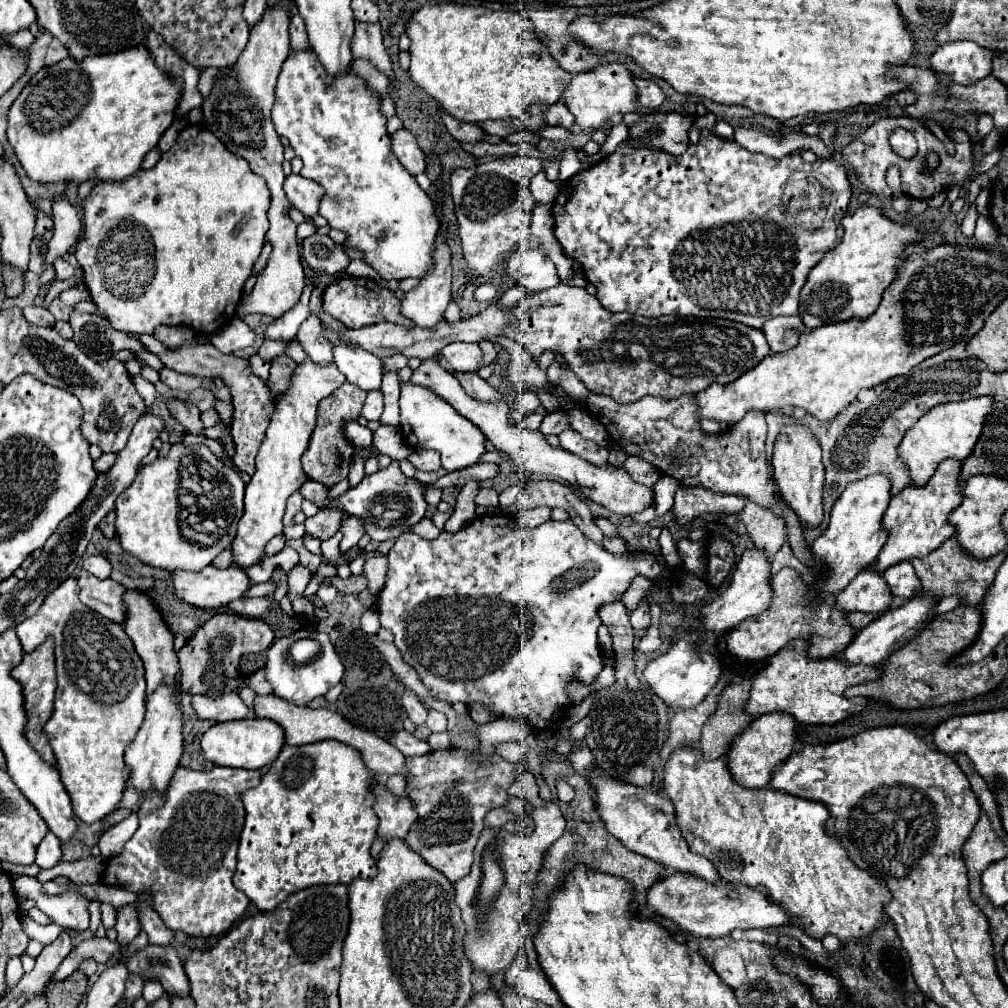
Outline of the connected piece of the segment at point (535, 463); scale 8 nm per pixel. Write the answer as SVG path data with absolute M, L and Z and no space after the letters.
M436 357L422 361L422 365L412 373L410 383L426 387L426 389L434 389L436 395L440 395L446 403L450 403L462 417L470 419L476 427L480 427L480 431L484 431L484 435L488 437L488 441L508 453L510 460L517 467L519 473L528 472L538 475L554 475L564 479L566 483L570 483L572 487L576 487L584 497L588 497L590 501L618 513L618 515L632 515L632 513L640 513L646 507L650 507L654 503L654 491L652 487L640 485L636 481L632 481L632 477L622 469L622 467L614 467L614 465L592 465L588 461L584 461L582 457L564 451L562 447L552 447L546 443L544 435L540 431L532 431L532 429L524 429L524 427L512 427L508 423L508 403L504 399L498 399L496 403L482 403L474 397L470 397L462 385L458 383L458 379L454 379L454 375L446 369L442 369L436 363Z

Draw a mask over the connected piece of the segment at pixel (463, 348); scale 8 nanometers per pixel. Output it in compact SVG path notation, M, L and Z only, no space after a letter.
M454 341L454 343L448 343L440 353L450 361L452 369L458 369L458 371L478 371L482 363L482 351L478 343Z

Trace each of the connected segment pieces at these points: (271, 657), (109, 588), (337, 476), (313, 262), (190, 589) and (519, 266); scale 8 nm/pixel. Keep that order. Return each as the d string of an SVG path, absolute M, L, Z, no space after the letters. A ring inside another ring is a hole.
M300 629L300 631L292 633L292 635L288 635L288 637L276 639L270 645L268 653L266 653L266 667L264 669L266 669L266 681L270 683L274 695L280 697L280 699L286 699L290 703L296 703L300 707L308 705L314 697L326 695L328 689L332 689L342 679L342 675L344 675L344 665L342 665L340 657L336 655L334 645L330 643L328 635L326 633L320 633L320 631L308 631L308 629ZM302 637L316 639L320 643L320 655L312 663L308 663L308 665L294 665L294 663L290 663L286 659L288 657L288 649L290 649L290 645L296 639L302 639Z
M82 569L78 577L80 585L80 601L94 609L96 613L104 615L110 621L124 623L126 607L124 607L124 587L114 579L96 579L88 571Z
M346 381L338 391L334 391L332 395L328 395L326 399L320 401L320 407L318 407L318 425L316 425L316 429L312 433L308 451L302 457L302 467L304 467L304 471L306 471L306 475L310 479L320 481L326 487L334 487L344 475L348 475L354 447L346 441L344 427L352 419L360 417L364 399L366 399L366 391L362 391L360 387L354 387L352 383Z
M310 235L302 241L302 257L316 271L324 275L338 275L350 265L350 257L344 247L332 241L328 235Z
M210 565L198 573L172 571L172 581L176 595L182 601L202 609L226 607L230 601L240 599L250 587L250 581L240 567L216 569Z
M540 245L512 253L506 261L506 275L528 291L542 291L560 283L552 259Z

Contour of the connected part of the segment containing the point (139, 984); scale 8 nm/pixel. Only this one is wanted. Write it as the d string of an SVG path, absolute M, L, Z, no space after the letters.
M130 973L128 979L126 979L126 993L124 993L124 997L128 999L128 1003L132 1003L136 997L142 995L142 987L144 987L144 979L140 975Z

